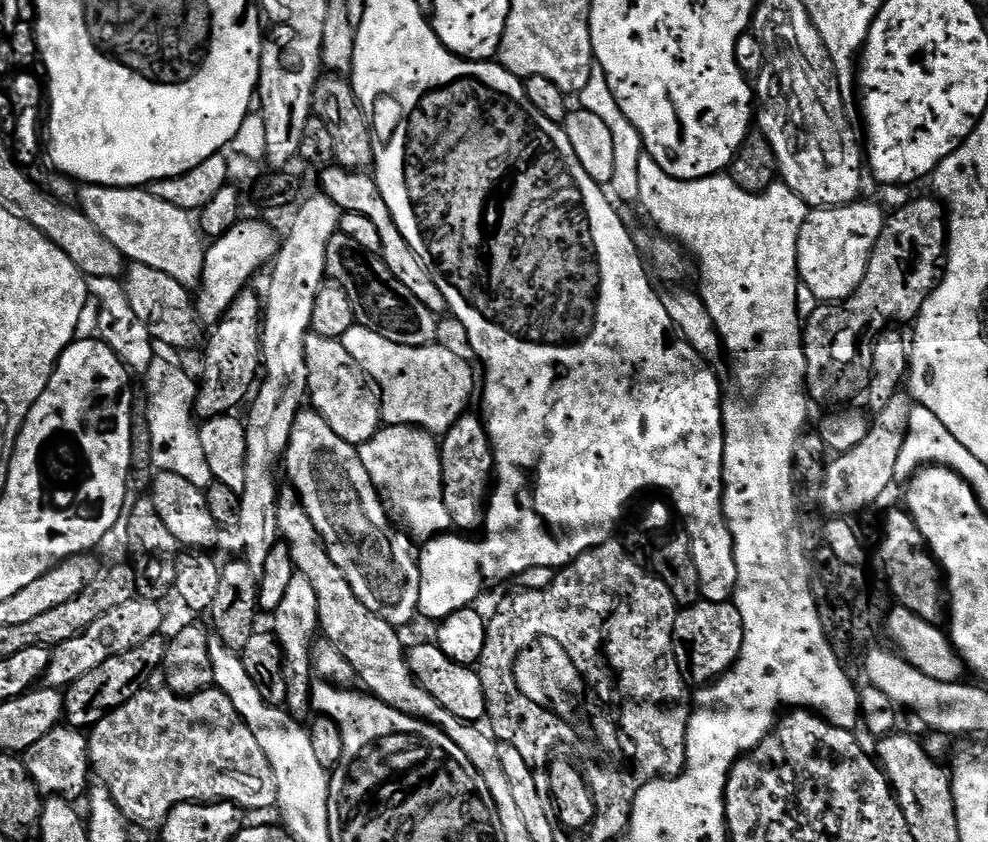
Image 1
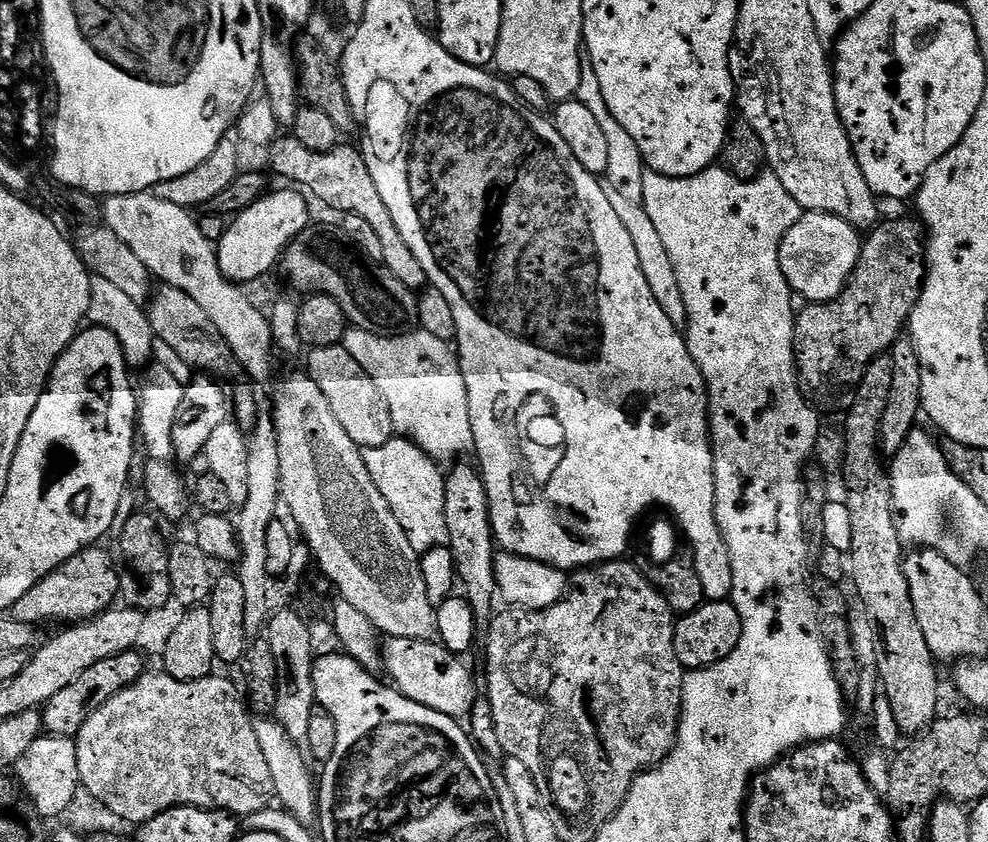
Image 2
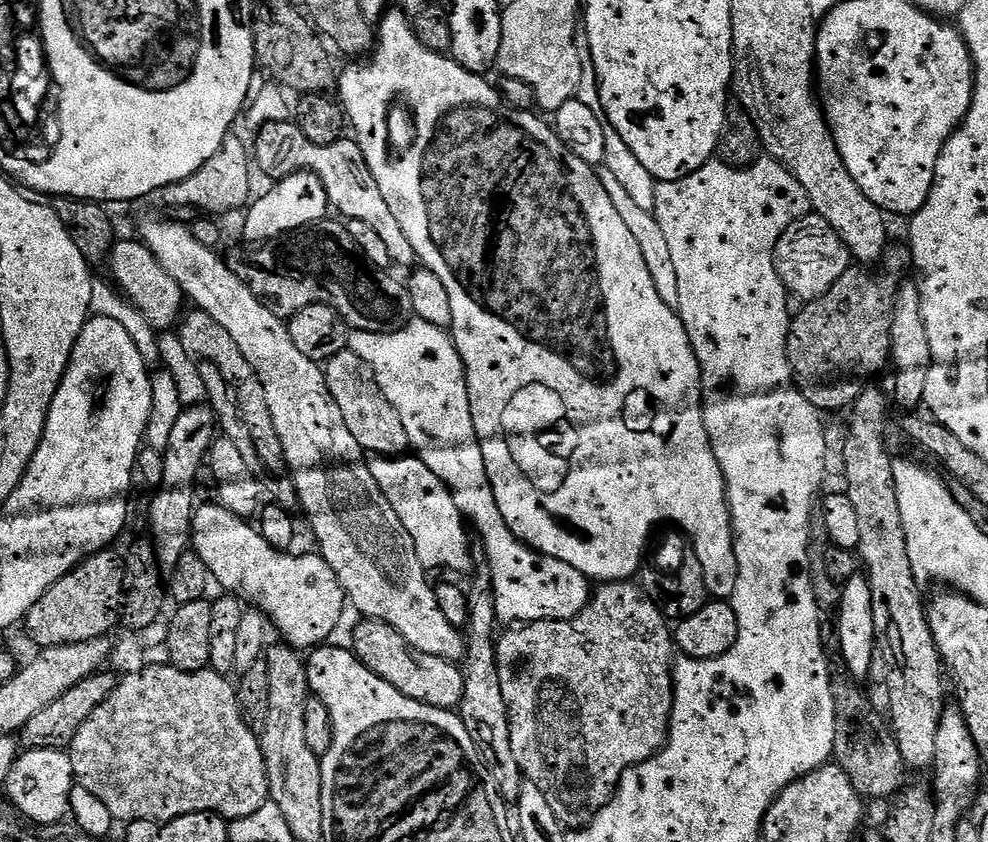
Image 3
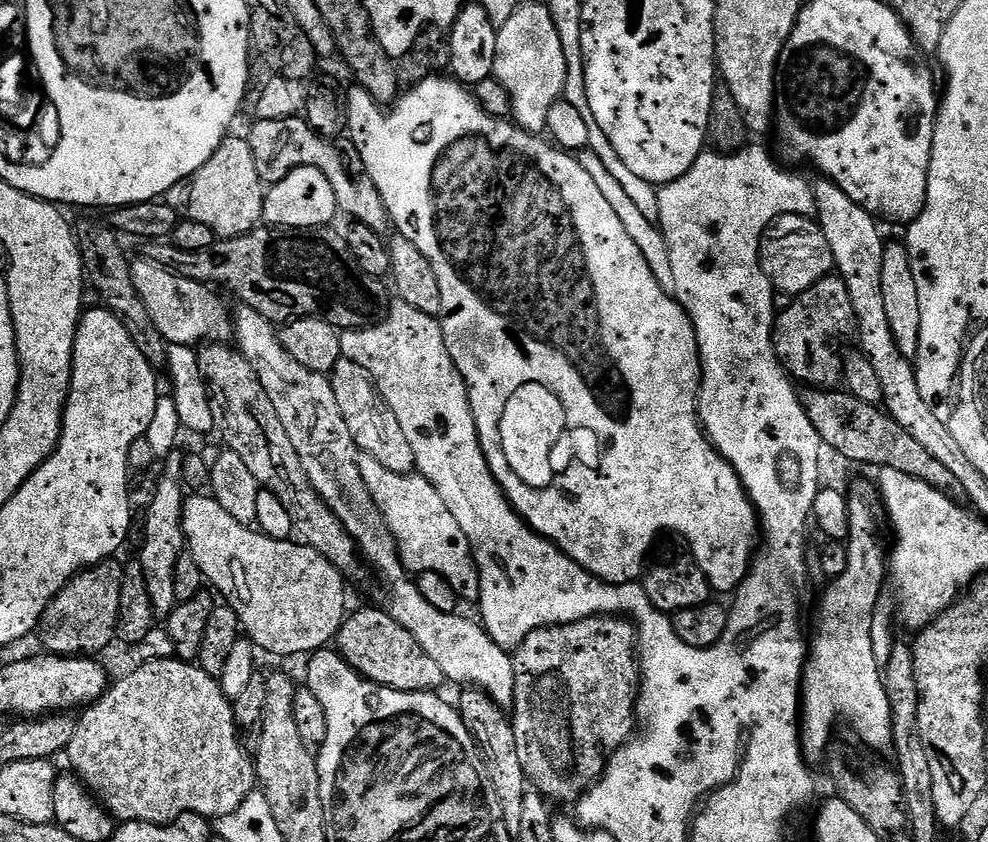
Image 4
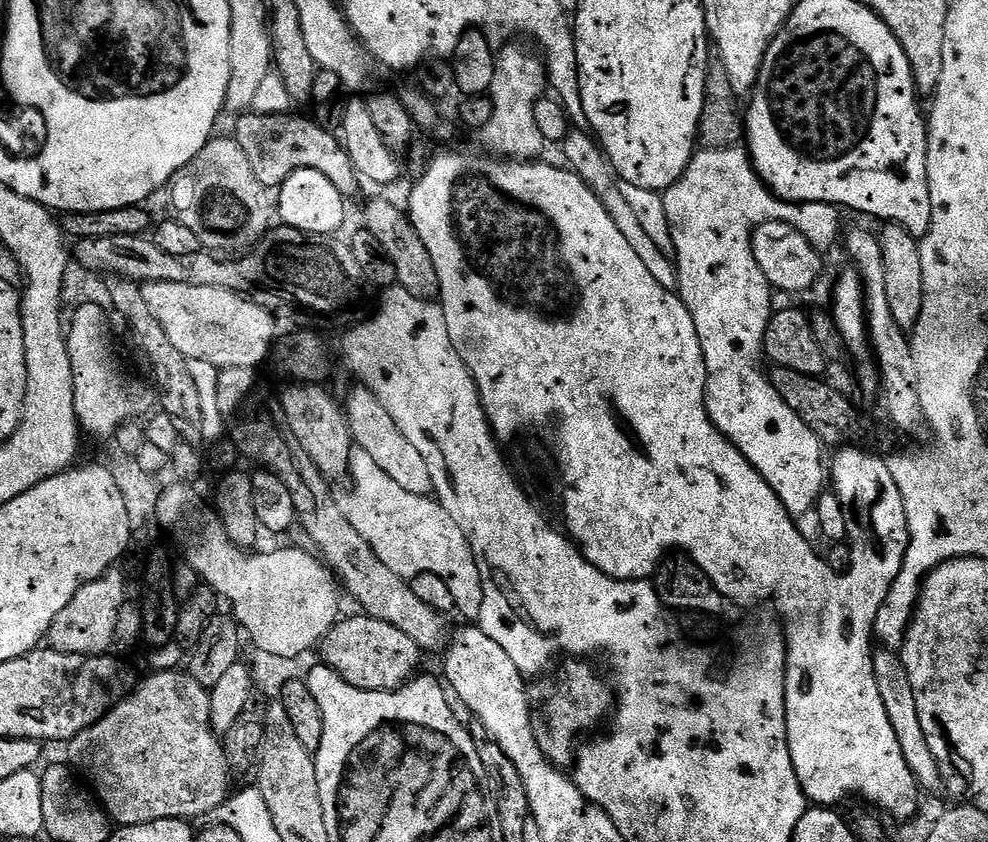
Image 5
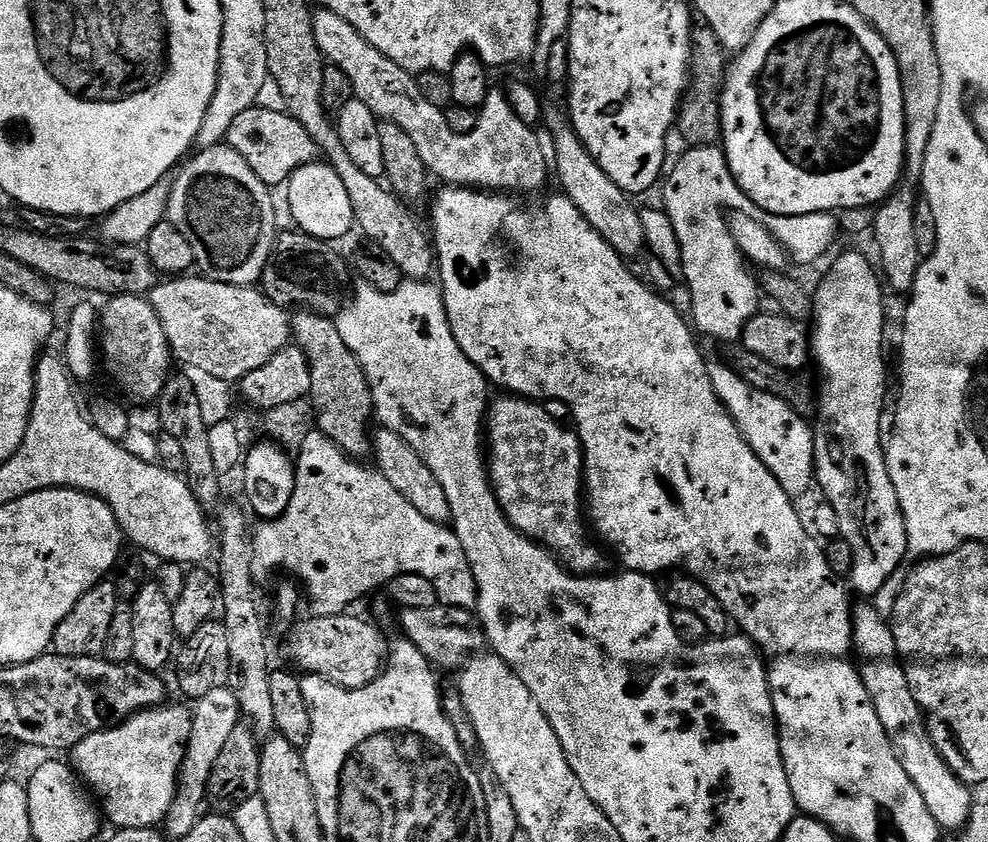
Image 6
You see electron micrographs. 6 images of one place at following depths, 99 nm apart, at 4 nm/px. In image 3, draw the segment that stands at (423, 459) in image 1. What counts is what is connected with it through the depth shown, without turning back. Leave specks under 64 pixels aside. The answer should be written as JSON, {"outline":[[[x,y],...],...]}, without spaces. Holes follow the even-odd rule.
{"outline":[[[401,454],[395,458],[373,455],[367,465],[378,490],[386,498],[386,502],[390,502],[394,514],[398,514],[406,534],[410,534],[418,562],[422,562],[426,570],[445,568],[448,572],[467,573],[473,563],[472,548],[464,530],[466,521],[458,506],[454,506],[452,493],[430,470],[430,466],[426,466],[412,454]]]}

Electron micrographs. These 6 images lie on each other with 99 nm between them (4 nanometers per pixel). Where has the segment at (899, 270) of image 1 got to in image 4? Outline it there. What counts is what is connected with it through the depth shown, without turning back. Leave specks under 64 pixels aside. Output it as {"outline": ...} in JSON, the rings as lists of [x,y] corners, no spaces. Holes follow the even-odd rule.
{"outline":[[[831,274],[791,302],[793,304],[776,317],[776,329],[772,335],[776,357],[793,381],[809,388],[835,389],[843,377],[843,362],[838,350],[836,352],[836,340],[851,332],[853,335],[857,327],[848,287],[839,275]]]}

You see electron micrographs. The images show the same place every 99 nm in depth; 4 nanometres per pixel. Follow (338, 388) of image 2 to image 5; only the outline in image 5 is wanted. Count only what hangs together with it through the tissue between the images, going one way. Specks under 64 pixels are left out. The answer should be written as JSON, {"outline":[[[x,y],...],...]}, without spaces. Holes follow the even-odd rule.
{"outline":[[[363,386],[355,387],[349,390],[348,401],[343,401],[342,404],[353,445],[366,450],[366,454],[370,454],[370,458],[374,458],[374,463],[396,485],[403,486],[409,494],[432,496],[430,470],[426,467],[422,454],[418,454],[418,449],[407,440],[406,434],[402,434],[402,430],[398,430],[394,418],[390,418],[390,410],[386,410],[386,406],[382,406],[382,402],[378,402],[374,393]]]}

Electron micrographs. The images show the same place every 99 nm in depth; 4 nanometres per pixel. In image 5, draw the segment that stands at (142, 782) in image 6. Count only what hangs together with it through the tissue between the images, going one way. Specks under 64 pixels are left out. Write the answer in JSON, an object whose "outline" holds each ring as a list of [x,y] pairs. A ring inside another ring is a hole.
{"outline":[[[180,670],[180,672],[156,672],[153,676],[146,677],[140,685],[138,684],[129,691],[128,695],[120,703],[115,704],[101,720],[94,722],[94,726],[82,730],[82,734],[78,734],[72,740],[67,741],[68,756],[72,759],[70,761],[71,767],[87,781],[100,807],[108,813],[109,817],[117,825],[149,824],[159,820],[191,821],[192,816],[207,817],[215,808],[222,806],[222,802],[228,799],[230,795],[230,787],[228,788],[228,776],[230,777],[228,759],[224,756],[224,745],[221,737],[210,723],[209,689],[201,686],[194,677],[188,675],[187,671],[184,670]]]}

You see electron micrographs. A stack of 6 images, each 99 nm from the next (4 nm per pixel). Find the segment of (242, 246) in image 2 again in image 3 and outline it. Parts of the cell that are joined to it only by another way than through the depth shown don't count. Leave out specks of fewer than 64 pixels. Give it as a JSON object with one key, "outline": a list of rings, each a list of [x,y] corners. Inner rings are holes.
{"outline":[[[295,172],[285,180],[275,181],[271,193],[266,198],[252,202],[247,212],[244,236],[248,240],[253,240],[253,245],[259,246],[283,238],[289,232],[299,232],[302,228],[319,224],[330,212],[328,191],[313,172]]]}

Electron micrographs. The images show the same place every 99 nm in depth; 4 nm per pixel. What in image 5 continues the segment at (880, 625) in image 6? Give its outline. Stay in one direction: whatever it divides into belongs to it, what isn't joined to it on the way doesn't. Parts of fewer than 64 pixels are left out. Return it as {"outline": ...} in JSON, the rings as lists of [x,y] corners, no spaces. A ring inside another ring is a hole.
{"outline":[[[880,650],[873,655],[874,678],[878,682],[878,694],[882,694],[882,706],[886,706],[886,714],[890,718],[890,726],[894,726],[894,735],[898,738],[898,746],[902,746],[902,758],[916,775],[916,783],[925,793],[941,787],[938,762],[934,762],[934,754],[930,754],[930,746],[926,746],[926,734],[922,734],[922,722],[918,722],[918,706],[914,702],[914,690],[910,686],[910,678],[906,674],[906,666],[899,655],[892,650]]]}

